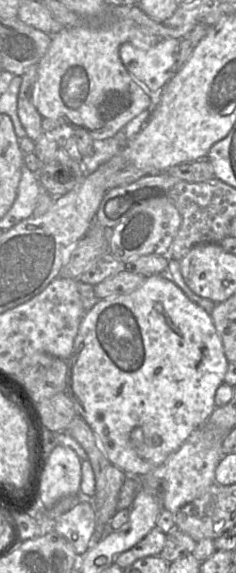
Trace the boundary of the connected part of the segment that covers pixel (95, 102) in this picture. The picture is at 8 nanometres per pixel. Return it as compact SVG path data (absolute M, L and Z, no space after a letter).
M133 20L113 21L106 27L64 27L52 36L46 54L37 64L38 94L37 110L42 118L51 119L60 124L65 131L83 130L95 141L103 141L115 136L140 114L151 111L155 96L146 90L123 65L119 48L124 43L148 50L160 39L140 28Z

